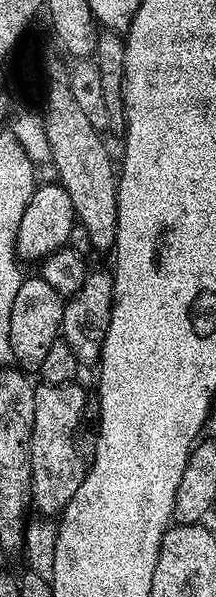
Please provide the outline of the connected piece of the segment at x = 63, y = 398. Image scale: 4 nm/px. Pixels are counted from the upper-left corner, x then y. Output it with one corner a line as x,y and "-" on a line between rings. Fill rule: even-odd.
72,382
60,385
40,384
35,387
34,420
29,440
32,506
44,516
56,516
68,507
74,492
82,484
86,462
76,451
76,429
84,414
84,390

